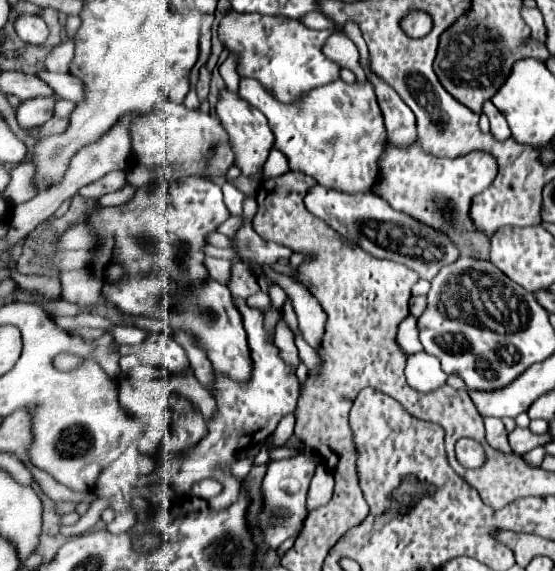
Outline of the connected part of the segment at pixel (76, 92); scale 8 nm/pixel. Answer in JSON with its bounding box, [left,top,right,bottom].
[37,68,83,104]

